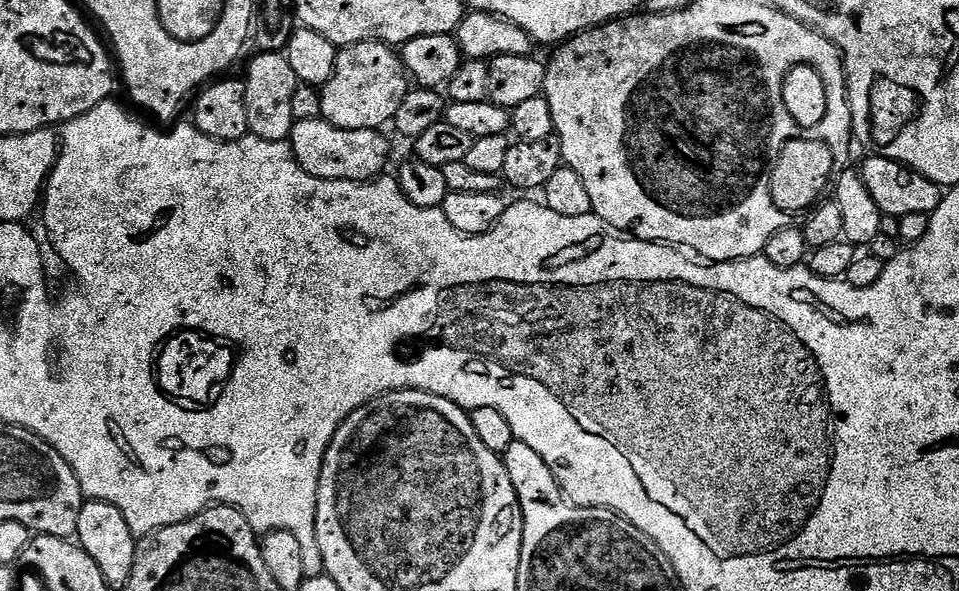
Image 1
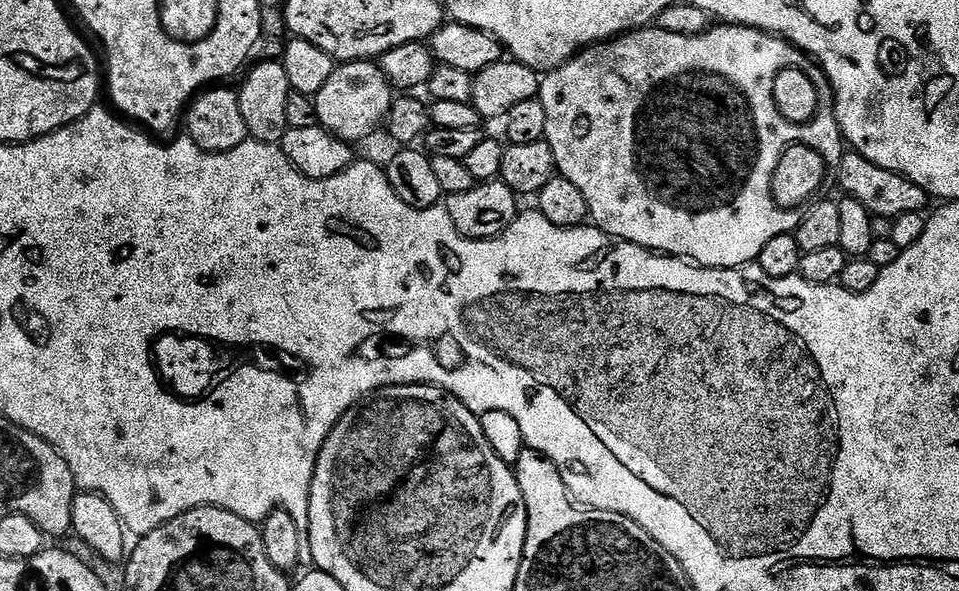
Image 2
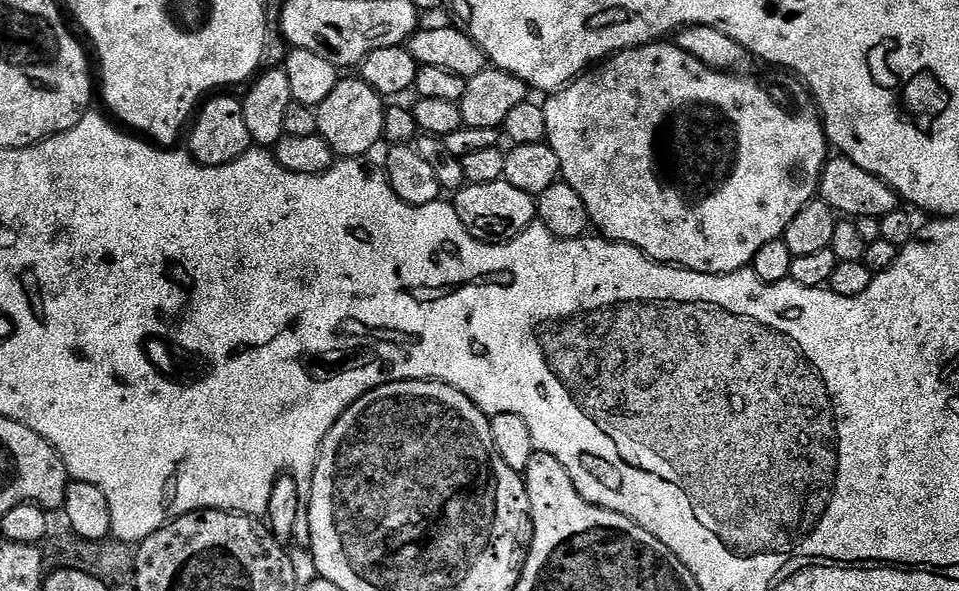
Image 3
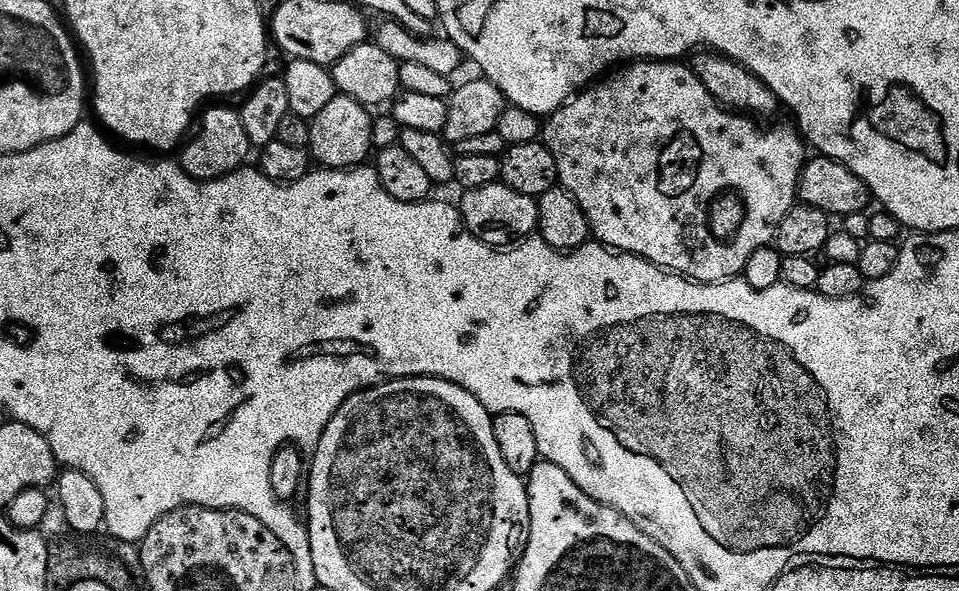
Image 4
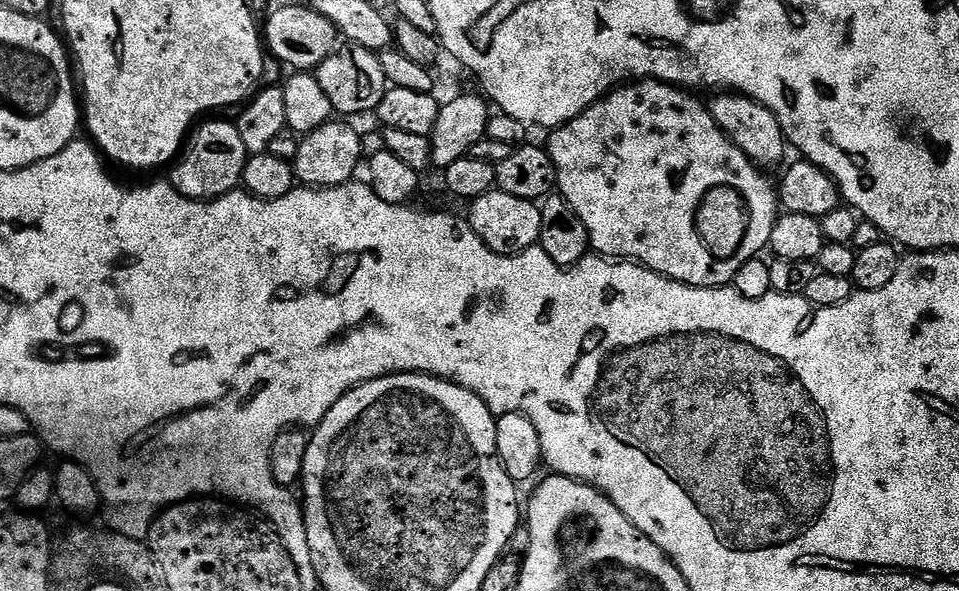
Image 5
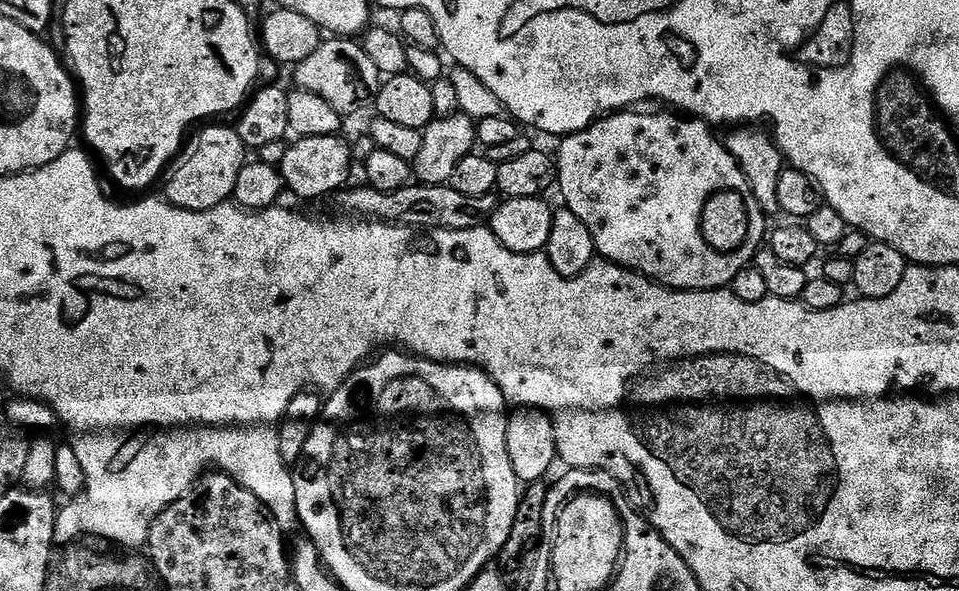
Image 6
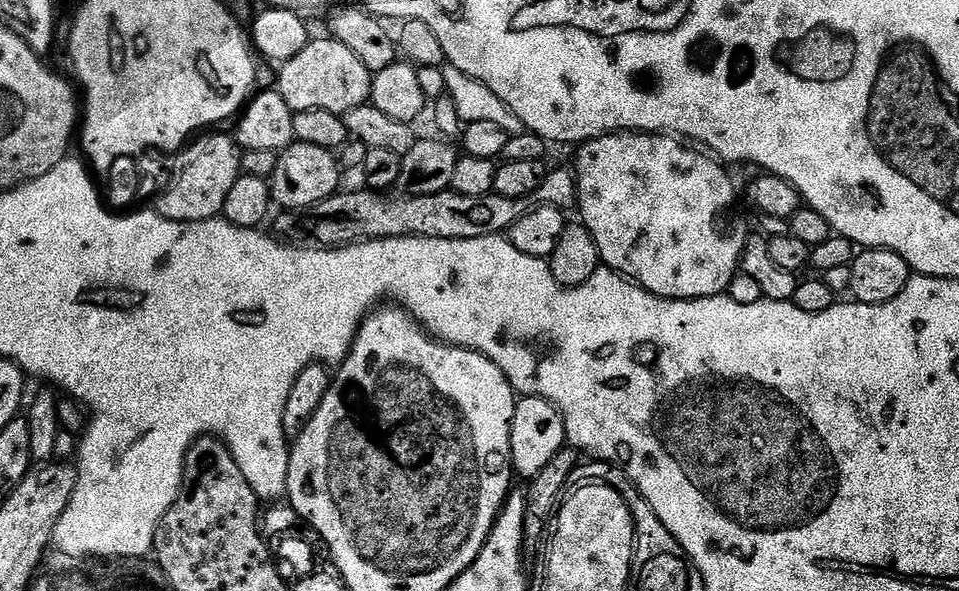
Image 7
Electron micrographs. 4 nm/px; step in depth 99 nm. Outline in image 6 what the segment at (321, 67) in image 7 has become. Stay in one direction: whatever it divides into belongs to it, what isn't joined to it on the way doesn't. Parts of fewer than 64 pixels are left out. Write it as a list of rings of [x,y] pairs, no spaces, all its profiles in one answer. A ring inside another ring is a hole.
[[[328,38],[320,43],[318,50],[301,64],[295,65],[297,89],[317,92],[334,110],[342,114],[356,112],[363,104],[371,105],[380,92],[382,77],[378,66],[370,62],[363,43],[352,38]]]

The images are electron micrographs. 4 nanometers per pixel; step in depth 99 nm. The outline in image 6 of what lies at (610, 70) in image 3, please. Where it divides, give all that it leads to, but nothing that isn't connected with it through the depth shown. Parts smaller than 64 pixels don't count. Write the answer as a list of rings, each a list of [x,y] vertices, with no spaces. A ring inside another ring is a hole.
[[[621,110],[611,113],[607,116],[601,116],[599,120],[595,120],[586,130],[575,132],[569,136],[563,137],[559,141],[560,149],[554,152],[556,161],[556,175],[558,177],[558,189],[564,195],[563,203],[573,212],[578,214],[578,218],[582,218],[582,222],[586,222],[586,230],[590,230],[590,234],[594,238],[594,246],[597,253],[605,261],[620,264],[624,268],[631,268],[632,271],[640,273],[641,276],[647,276],[650,280],[664,285],[665,288],[673,290],[687,290],[689,292],[707,292],[709,290],[724,290],[732,283],[732,279],[742,271],[749,267],[755,261],[757,252],[760,251],[766,240],[766,217],[758,204],[758,198],[754,196],[751,190],[750,182],[746,178],[746,174],[739,168],[739,163],[731,156],[730,150],[727,149],[725,141],[719,136],[716,137],[711,127],[705,124],[703,120],[689,118],[684,114],[673,114],[668,110],[660,110],[664,112],[640,112],[644,110]],[[734,180],[742,180],[742,192],[750,194],[748,202],[752,204],[752,220],[750,222],[750,242],[744,246],[744,250],[720,250],[710,246],[710,242],[702,240],[702,232],[698,230],[698,212],[706,200],[706,196],[712,192],[712,188],[716,188],[716,184],[720,184],[720,188],[730,188],[734,186]]]

